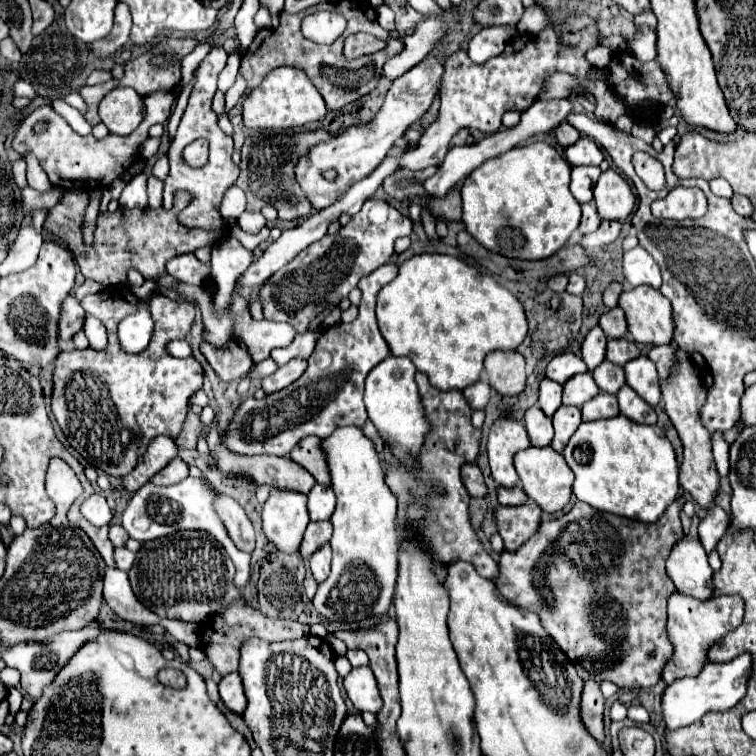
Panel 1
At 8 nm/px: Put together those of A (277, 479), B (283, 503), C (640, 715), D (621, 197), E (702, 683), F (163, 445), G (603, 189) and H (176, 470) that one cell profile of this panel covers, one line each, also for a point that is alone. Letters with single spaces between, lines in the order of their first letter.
A
B
C
D G
E
F
H

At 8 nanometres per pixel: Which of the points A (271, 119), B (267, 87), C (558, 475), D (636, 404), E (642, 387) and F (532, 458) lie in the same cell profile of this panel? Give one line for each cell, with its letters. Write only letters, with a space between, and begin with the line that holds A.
A B
C F
D
E

